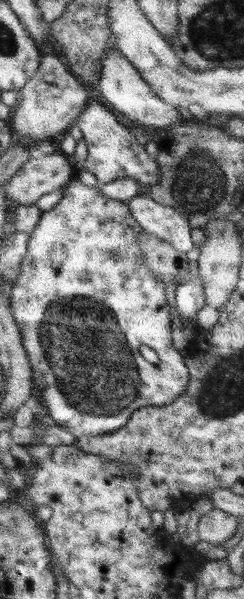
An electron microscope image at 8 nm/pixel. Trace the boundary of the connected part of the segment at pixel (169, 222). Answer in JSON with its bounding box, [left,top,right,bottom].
[126,196,194,252]

